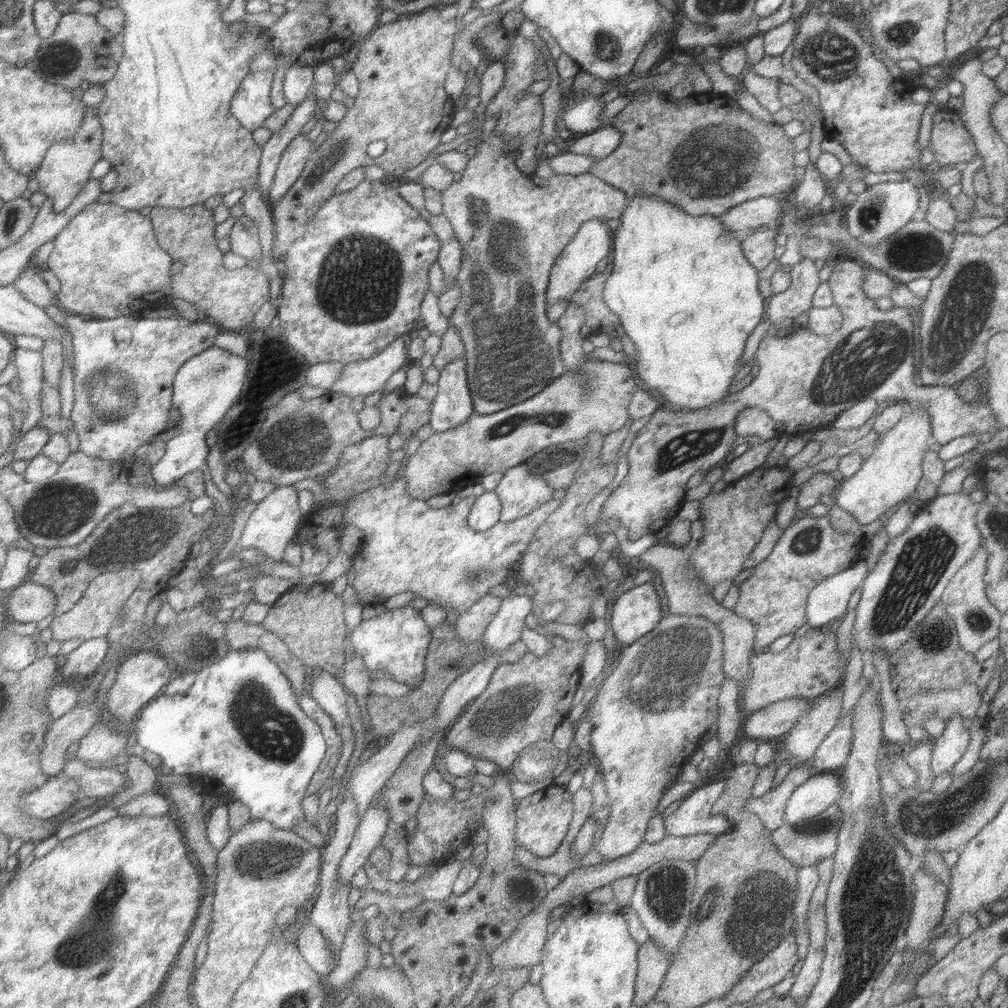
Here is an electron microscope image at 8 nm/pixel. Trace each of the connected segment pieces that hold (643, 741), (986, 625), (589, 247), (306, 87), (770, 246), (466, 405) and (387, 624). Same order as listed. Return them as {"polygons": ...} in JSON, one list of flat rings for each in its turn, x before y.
{"polygons":[[[665,614,663,624,655,626,653,632,627,648,623,660,611,668,605,686,597,690,597,696,589,706,595,724,593,752,607,776,607,794,613,806,611,820,595,846,595,852,601,854,603,862,631,856,641,844,645,844,645,832,655,804,661,794,665,794,665,788,669,788,669,784,681,774,681,766,689,764,705,730,719,718,717,700,723,682,723,634,705,616]],[[981,544,981,548,975,552,975,556,951,578,951,582,945,586,941,604,947,616,953,620,955,630,957,630,957,640,963,652,973,654,987,642,999,636,999,626,1001,626,1001,612,985,598,985,586,983,586,983,574,985,574,985,560,987,552]],[[589,220,583,230,579,232,579,236,567,246,567,250,563,252,563,256,559,256,559,262,553,268,551,274,551,286,549,286,549,306,559,304,563,300,571,300,579,288,583,288,583,284,587,284,587,280,591,280,597,272,597,264,609,256,609,252,615,248,615,236,609,230,609,224,599,220]],[[295,64,287,70,285,80,283,80,283,92,285,92,285,102,295,106,303,104,307,100,309,90,315,86,315,68,309,64]],[[761,226,761,228,755,228,751,232,753,234,749,234,741,242,741,248,743,248,743,254,749,260,749,264,761,272,771,260,775,260,773,258,773,250,775,250,777,228]],[[457,358,443,368,439,380,439,394,433,398,431,410,433,412,429,424,437,434,463,426,477,412,469,388,467,360]],[[411,606,389,610,377,618,361,622,351,632,349,640,351,650,355,650,355,654,363,658,365,664,375,674,407,684,413,690,425,682,427,654,429,654,429,644,433,640,433,628,427,626,427,622,421,618,419,612,421,610,415,610]]]}

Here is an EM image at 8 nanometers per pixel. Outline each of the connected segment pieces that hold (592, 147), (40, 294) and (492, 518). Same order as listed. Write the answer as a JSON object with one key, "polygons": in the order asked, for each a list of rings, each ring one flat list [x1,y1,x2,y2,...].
{"polygons":[[[603,126,593,134,583,134,583,136,569,138,567,150,571,154,593,156,593,158,597,158,601,162,619,148,621,140,623,140,623,132,619,132,619,128]],[[29,266,27,272,23,272,23,276,15,282,21,292,27,296,29,302,47,308,47,306,59,306,59,296,47,286,47,282,43,280,39,266]],[[485,492,475,500,469,518,471,528,475,528,477,532,489,532,501,520,503,520,503,500,497,492]]]}

